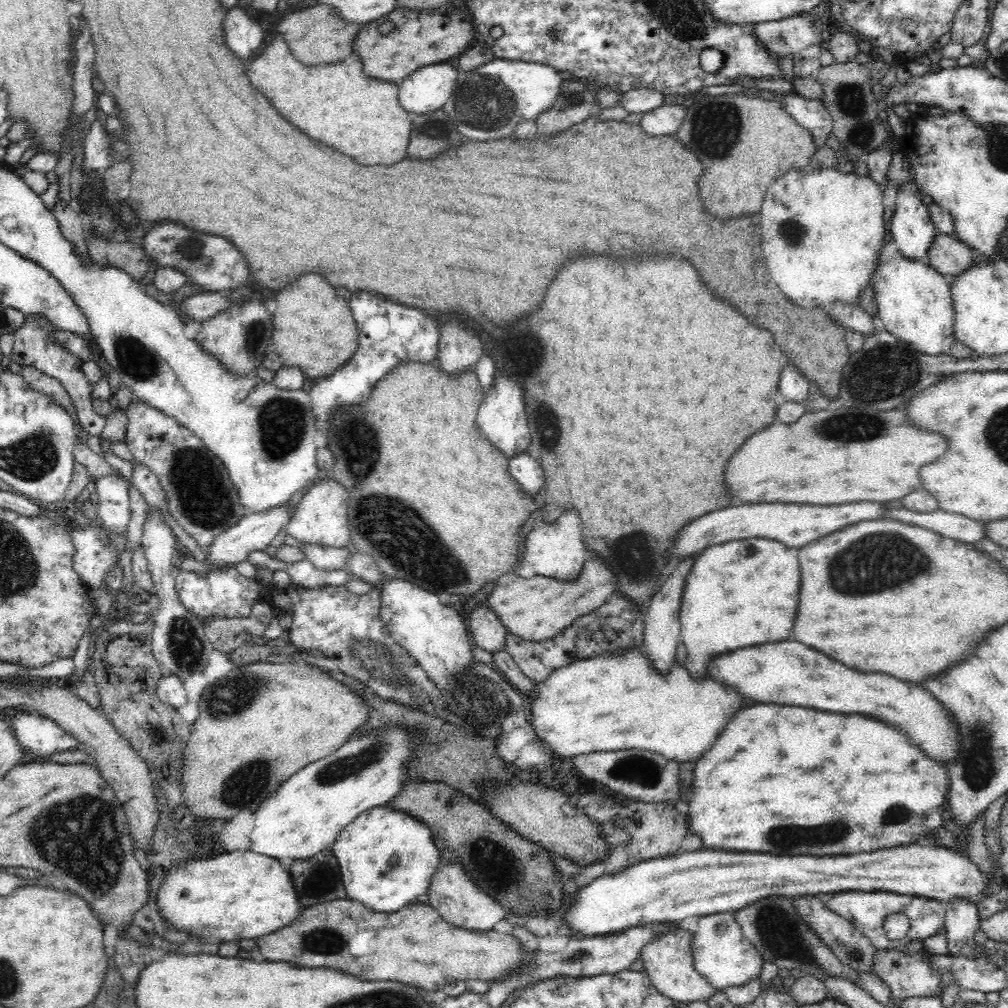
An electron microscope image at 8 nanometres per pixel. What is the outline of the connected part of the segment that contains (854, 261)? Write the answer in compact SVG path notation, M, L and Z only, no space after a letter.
M838 167L789 171L766 189L759 214L767 272L787 300L808 311L825 311L834 301L856 305L860 292L872 282L873 270L880 262L879 250L884 247L884 233L888 231L883 221L883 190L869 177L842 174Z

